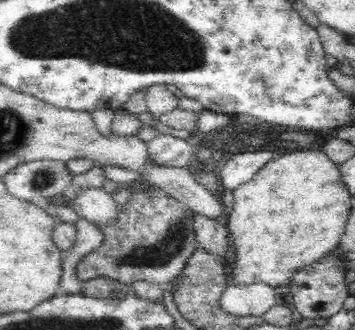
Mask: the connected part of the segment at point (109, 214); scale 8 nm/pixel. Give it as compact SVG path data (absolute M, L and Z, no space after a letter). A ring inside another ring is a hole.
M88 187L80 195L77 195L70 203L71 208L95 226L114 221L118 208L112 196L102 187Z

